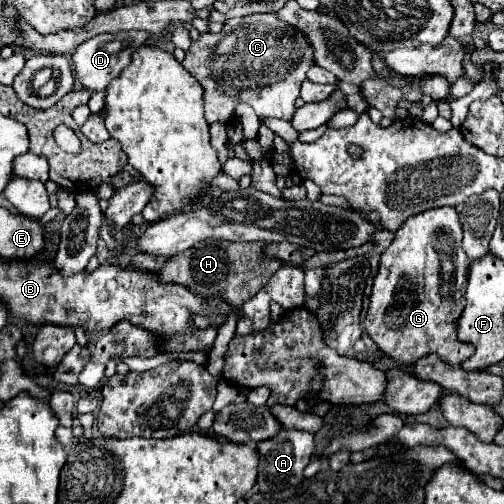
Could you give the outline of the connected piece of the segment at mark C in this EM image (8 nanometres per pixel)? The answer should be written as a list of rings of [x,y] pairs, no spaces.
[[[256,13],[240,19],[228,19],[218,35],[200,35],[200,39],[194,41],[192,47],[186,51],[186,59],[182,65],[190,75],[196,77],[196,81],[204,89],[204,113],[208,123],[230,123],[234,107],[240,101],[252,105],[260,119],[278,117],[290,121],[296,111],[294,101],[300,97],[300,85],[304,81],[302,77],[306,77],[308,67],[314,65],[314,49],[308,43],[306,35],[300,33],[296,27],[280,21],[278,13]]]

